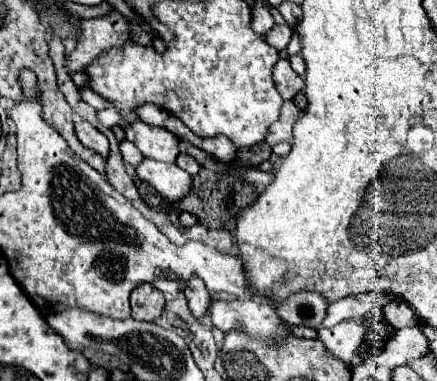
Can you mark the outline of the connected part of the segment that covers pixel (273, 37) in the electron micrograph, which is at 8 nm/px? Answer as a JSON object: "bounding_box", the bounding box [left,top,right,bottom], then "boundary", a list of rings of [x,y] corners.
{"bounding_box":[265,25,291,51],"boundary":[[[275,25],[265,37],[267,37],[267,43],[271,43],[275,49],[283,51],[291,39],[291,27],[289,25]]]}

